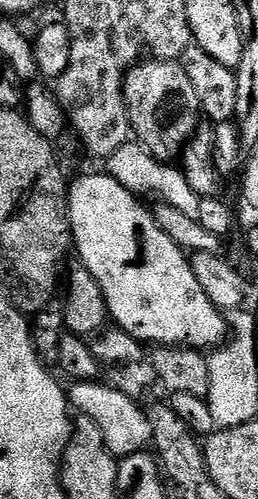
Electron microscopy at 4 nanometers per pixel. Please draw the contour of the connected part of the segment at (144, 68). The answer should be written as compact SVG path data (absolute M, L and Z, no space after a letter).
M141 60L135 63L124 75L124 103L128 109L128 122L132 126L132 138L160 162L175 163L202 124L198 96L194 93L186 72L176 60Z

